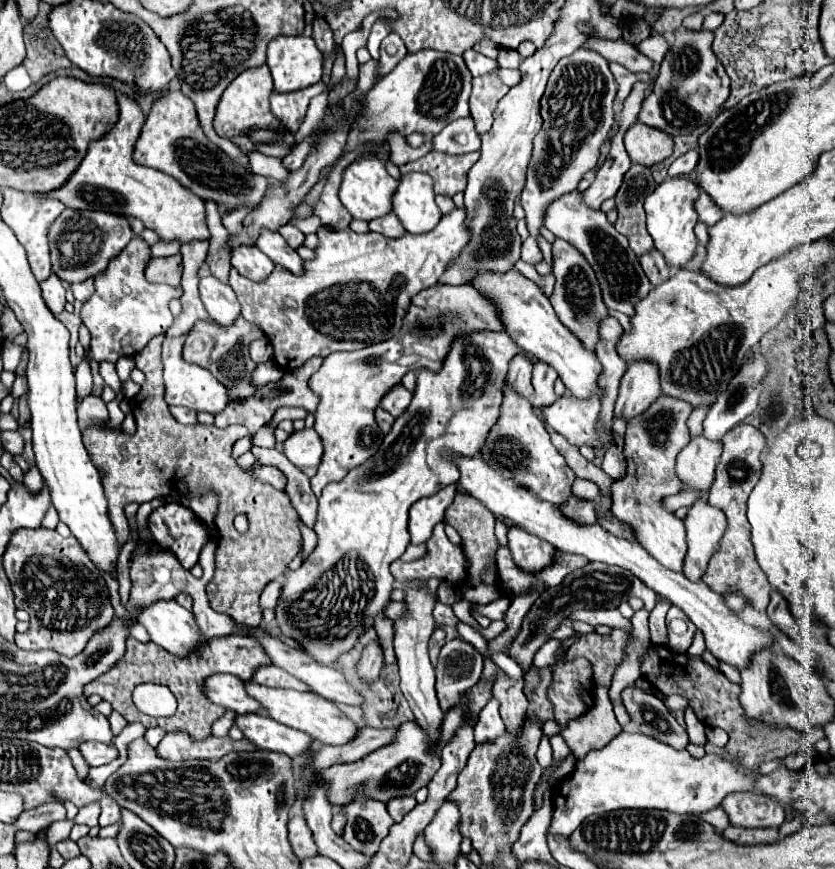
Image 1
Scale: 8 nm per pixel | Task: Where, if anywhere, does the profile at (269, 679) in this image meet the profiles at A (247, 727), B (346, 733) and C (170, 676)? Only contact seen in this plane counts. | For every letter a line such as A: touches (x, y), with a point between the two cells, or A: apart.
A: apart
B: touches (279, 687)
C: touches (256, 668)

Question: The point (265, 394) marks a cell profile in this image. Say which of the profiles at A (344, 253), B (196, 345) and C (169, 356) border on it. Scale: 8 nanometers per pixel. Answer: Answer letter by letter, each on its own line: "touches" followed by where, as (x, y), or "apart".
A: touches (305, 362)
B: touches (245, 397)
C: touches (222, 409)

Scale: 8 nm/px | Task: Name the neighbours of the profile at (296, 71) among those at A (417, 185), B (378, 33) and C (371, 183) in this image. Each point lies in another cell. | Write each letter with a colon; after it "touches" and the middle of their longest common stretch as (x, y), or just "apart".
A: apart
B: apart
C: apart

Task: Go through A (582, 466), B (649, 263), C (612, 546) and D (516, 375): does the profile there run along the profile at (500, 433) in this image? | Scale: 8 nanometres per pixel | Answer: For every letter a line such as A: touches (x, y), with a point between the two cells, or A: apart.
A: touches (560, 454)
B: apart
C: touches (514, 481)
D: touches (517, 390)

